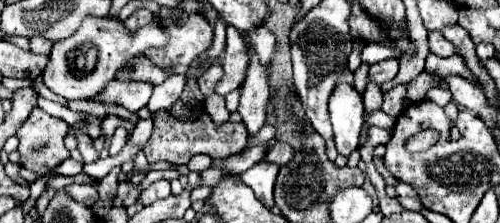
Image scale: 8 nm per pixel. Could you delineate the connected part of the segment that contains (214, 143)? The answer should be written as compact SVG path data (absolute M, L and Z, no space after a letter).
M167 109L155 111L153 113L153 135L145 147L145 157L149 163L155 161L169 161L169 163L187 163L193 155L197 153L209 153L211 159L225 159L241 149L247 147L249 143L249 133L243 127L243 123L221 123L217 125L207 111L201 111L195 119L177 119L173 117Z

